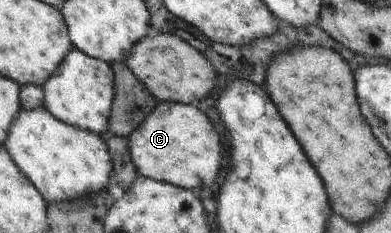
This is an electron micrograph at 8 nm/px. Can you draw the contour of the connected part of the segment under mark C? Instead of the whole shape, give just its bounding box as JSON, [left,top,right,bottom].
[126,101,221,190]

